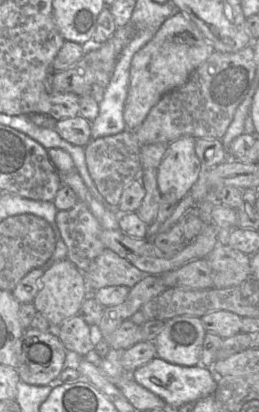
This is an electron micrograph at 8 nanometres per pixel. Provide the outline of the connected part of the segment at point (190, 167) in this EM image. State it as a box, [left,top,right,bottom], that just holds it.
[157,136,204,200]

